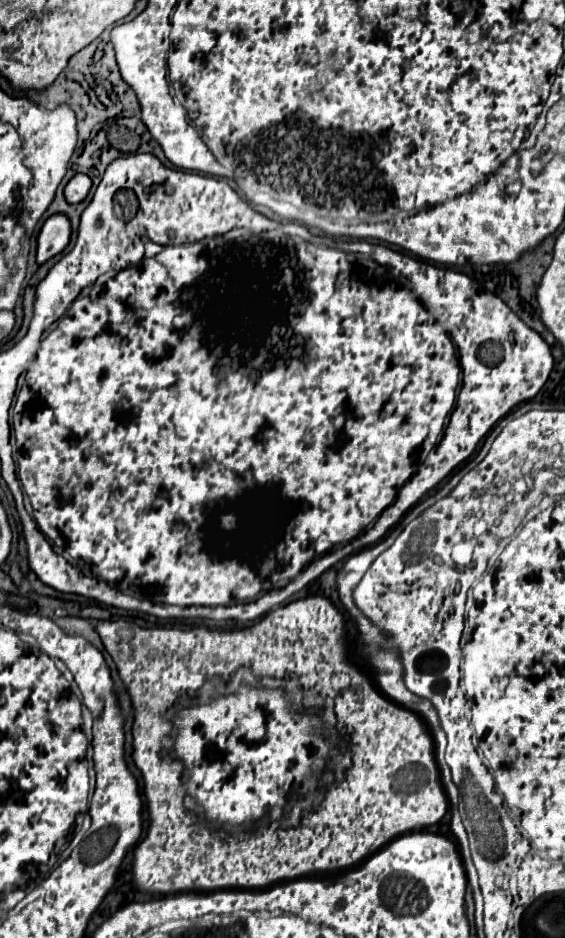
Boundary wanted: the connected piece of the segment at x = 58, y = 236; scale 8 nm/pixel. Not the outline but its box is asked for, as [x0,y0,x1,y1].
[38,213,72,265]

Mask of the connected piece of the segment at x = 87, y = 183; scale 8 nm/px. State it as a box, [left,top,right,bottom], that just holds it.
[64,173,92,203]

